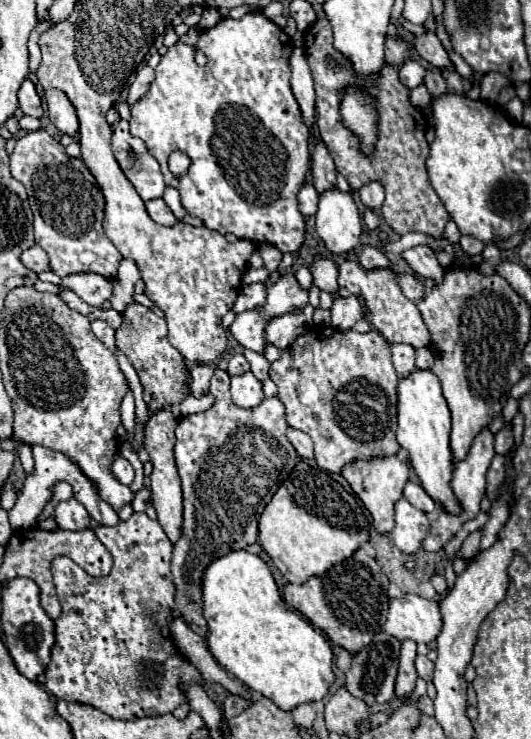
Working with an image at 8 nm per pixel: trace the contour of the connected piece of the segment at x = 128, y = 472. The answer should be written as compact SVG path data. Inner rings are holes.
M116 454L116 460L112 460L112 474L116 476L116 480L120 484L132 484L132 480L134 480L134 468L120 454Z

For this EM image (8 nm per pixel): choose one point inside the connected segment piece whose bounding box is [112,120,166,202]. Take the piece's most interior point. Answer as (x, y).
(140, 167)

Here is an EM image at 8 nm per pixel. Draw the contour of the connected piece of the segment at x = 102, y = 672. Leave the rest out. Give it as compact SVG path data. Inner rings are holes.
M134 512L128 520L120 520L116 526L108 528L108 526L96 526L92 528L94 532L100 532L100 542L106 546L106 550L112 554L114 558L114 566L110 570L108 576L96 578L96 576L88 576L88 572L84 568L80 568L76 562L72 562L66 556L60 556L52 562L52 574L54 574L54 586L56 586L56 594L62 606L62 614L54 620L54 634L56 634L56 642L52 646L52 662L46 668L46 690L56 696L58 700L72 700L72 702L82 702L82 704L90 704L102 712L106 712L112 718L120 718L120 720L134 720L134 718L144 718L144 716L160 716L160 714L168 714L174 712L180 704L188 702L186 694L184 694L184 686L190 684L204 684L200 672L196 670L194 664L190 664L184 656L180 656L174 638L170 634L170 622L172 618L180 618L180 612L176 610L176 602L174 602L174 594L176 594L176 586L172 584L172 572L170 572L170 558L172 558L172 542L168 540L168 536L164 534L164 530L160 528L160 524L156 520L150 520L144 512Z

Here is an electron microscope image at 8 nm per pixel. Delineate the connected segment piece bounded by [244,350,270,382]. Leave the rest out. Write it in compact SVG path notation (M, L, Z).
M244 350L244 356L246 360L250 362L252 366L252 374L258 378L258 380L266 380L268 378L268 370L270 370L270 362L262 356L262 354L256 354L256 352L250 352L250 350Z

